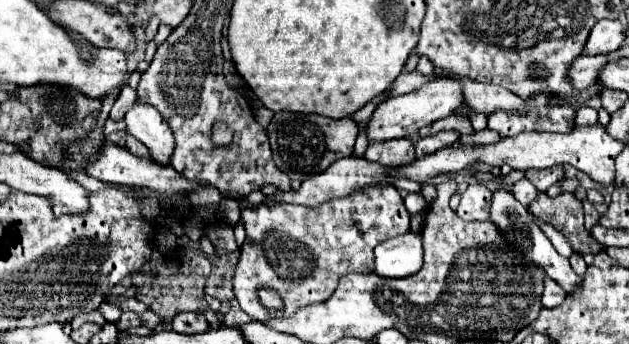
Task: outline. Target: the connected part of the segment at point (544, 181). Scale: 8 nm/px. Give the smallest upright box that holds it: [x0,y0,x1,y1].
[525,166,563,190]

